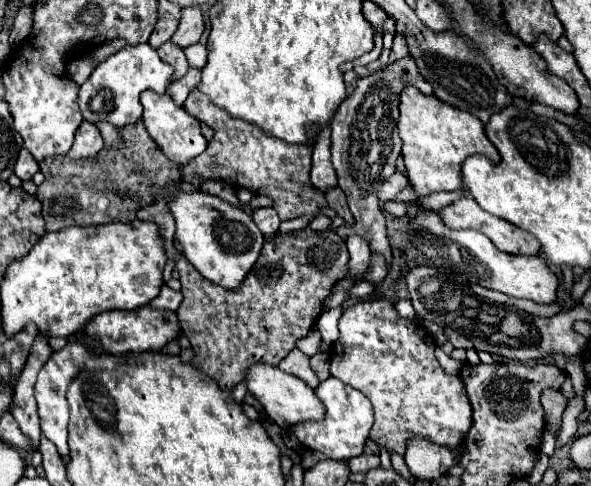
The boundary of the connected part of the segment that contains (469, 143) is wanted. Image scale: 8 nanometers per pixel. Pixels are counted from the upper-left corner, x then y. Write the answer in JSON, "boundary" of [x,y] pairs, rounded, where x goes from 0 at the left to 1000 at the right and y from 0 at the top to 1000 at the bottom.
{"boundary":[[[687,177],[677,198],[673,230],[673,280],[680,284],[687,362],[707,403],[775,391],[782,383],[782,329],[799,317],[816,317],[836,337],[846,333],[839,300],[822,284],[819,255],[792,230],[748,214],[738,198],[717,198],[707,181]]]}

